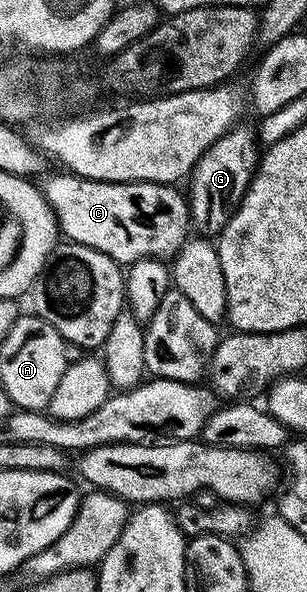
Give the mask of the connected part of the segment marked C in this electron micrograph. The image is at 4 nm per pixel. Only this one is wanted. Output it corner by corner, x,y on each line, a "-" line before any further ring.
74,174
46,177
45,195
49,206
55,211
59,223
59,231
72,244
84,244
90,248
101,250
101,254
109,254
109,258
118,260
126,266
150,256
160,258
174,257
179,247
189,238
189,200
178,191
178,187
169,184
110,184
100,180
84,180

